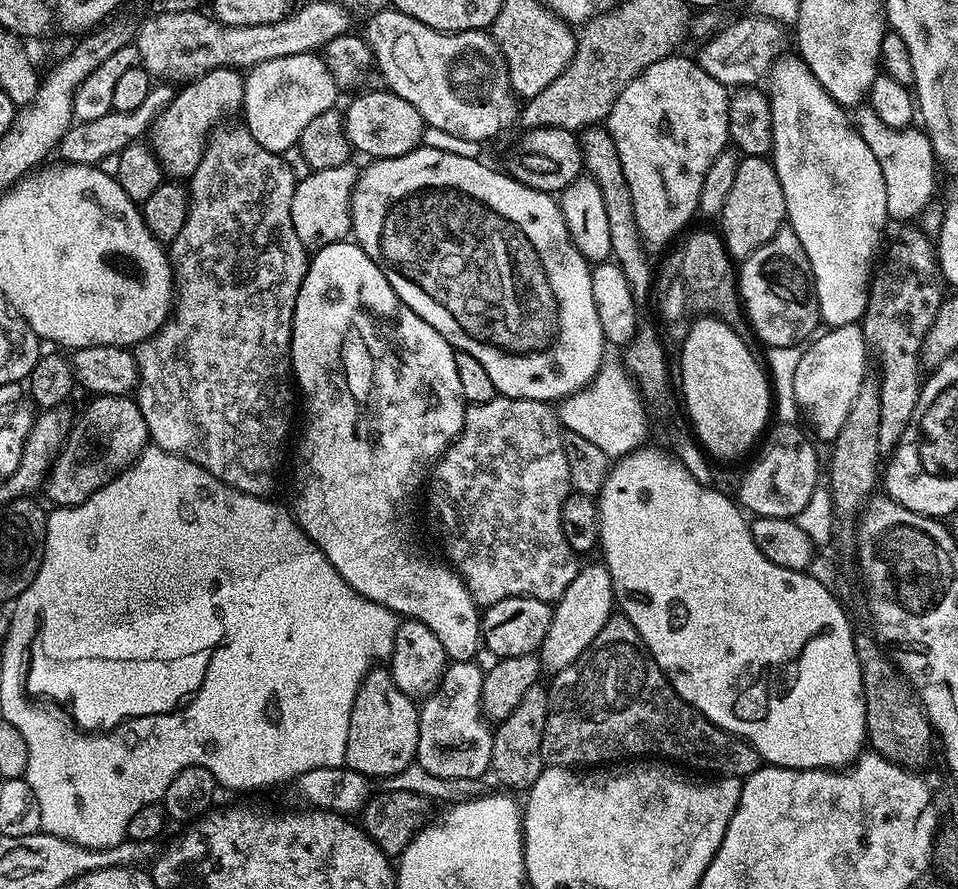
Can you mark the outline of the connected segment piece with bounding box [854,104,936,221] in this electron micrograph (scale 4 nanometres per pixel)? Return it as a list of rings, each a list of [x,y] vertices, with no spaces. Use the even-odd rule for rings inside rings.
[[[867,104],[859,107],[854,114],[854,123],[862,135],[866,146],[874,153],[874,158],[882,168],[886,181],[886,202],[889,219],[906,220],[921,215],[927,203],[933,201],[935,152],[923,129],[916,126],[894,128],[882,121]]]

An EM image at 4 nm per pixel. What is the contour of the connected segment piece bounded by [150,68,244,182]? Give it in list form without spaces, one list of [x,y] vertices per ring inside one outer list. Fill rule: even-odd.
[[[215,68],[204,76],[197,76],[183,85],[172,100],[157,116],[151,126],[150,149],[157,163],[169,177],[187,181],[198,168],[204,145],[210,133],[221,123],[227,112],[237,111],[244,103],[244,76],[235,68]]]

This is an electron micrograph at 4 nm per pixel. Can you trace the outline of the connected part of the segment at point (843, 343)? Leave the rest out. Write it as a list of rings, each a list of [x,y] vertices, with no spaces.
[[[859,323],[831,328],[823,339],[810,342],[794,374],[794,392],[799,411],[807,418],[815,436],[835,438],[846,422],[847,411],[854,402],[864,378],[868,343]]]

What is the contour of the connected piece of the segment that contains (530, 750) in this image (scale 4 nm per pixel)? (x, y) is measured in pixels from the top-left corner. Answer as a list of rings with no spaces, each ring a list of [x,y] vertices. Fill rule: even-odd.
[[[537,682],[522,694],[522,702],[514,706],[514,714],[510,718],[499,721],[495,725],[492,737],[491,771],[508,788],[527,790],[534,786],[546,765],[542,758],[542,734],[546,730],[546,714],[548,713],[548,688]]]

